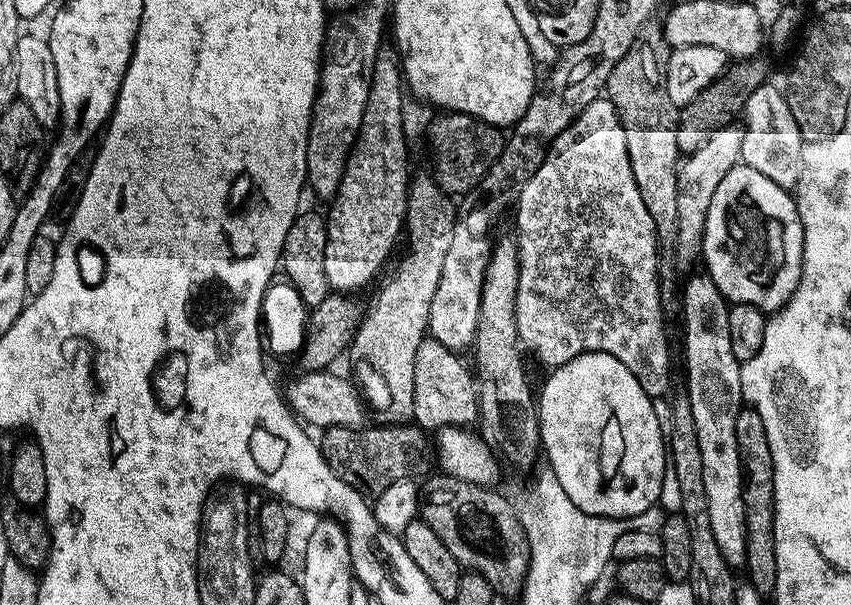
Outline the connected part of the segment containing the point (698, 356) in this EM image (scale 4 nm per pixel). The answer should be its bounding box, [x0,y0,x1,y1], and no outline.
[682,274,746,570]

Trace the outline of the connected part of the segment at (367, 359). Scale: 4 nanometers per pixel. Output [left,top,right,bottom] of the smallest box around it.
[350,171,457,425]

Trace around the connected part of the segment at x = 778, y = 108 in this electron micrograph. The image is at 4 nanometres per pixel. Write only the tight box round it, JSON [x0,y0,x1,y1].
[741,82,804,190]

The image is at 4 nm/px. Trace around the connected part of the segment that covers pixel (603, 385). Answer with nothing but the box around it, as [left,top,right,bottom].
[538,352,666,517]

